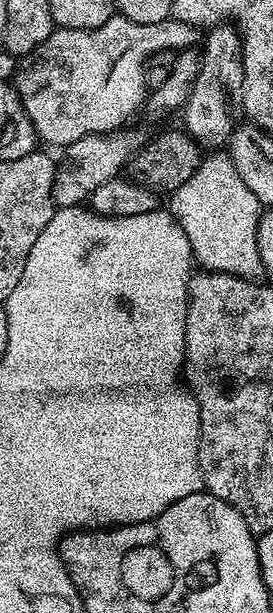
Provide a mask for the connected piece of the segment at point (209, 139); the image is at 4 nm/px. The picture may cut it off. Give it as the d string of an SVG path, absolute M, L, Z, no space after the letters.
M220 24L206 31L207 39L203 42L203 54L201 53L200 70L197 72L196 80L192 84L188 94L186 105L182 107L182 125L186 133L191 135L194 142L198 142L200 147L215 146L211 148L223 148L228 145L233 129L231 122L231 106L227 103L227 94L231 94L240 89L243 84L243 40L240 31L231 24Z

